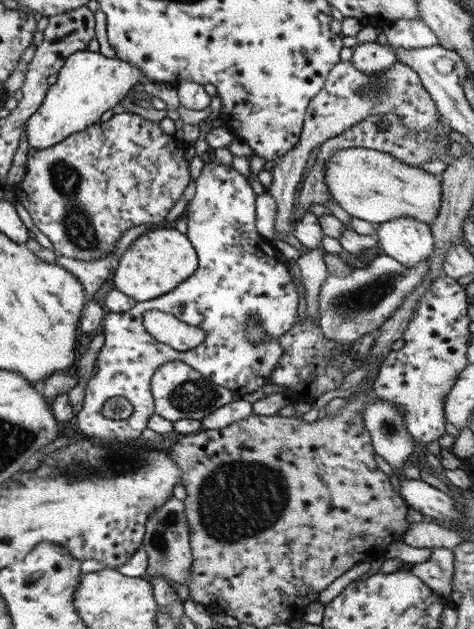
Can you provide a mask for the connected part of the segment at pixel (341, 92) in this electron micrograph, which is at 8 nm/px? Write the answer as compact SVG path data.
M338 60L338 63L329 69L324 85L310 99L306 107L298 142L292 149L277 157L274 160L274 167L270 170L272 183L266 192L276 202L274 233L278 232L281 237L292 233L288 220L293 209L292 203L296 193L294 189L303 179L302 172L311 151L324 141L362 122L364 118L380 119L390 113L398 116L410 132L422 132L422 129L434 128L438 124L438 118L441 117L435 109L433 99L423 88L418 74L401 61L396 60L389 68L373 74L363 74L358 71L351 64L351 60Z

